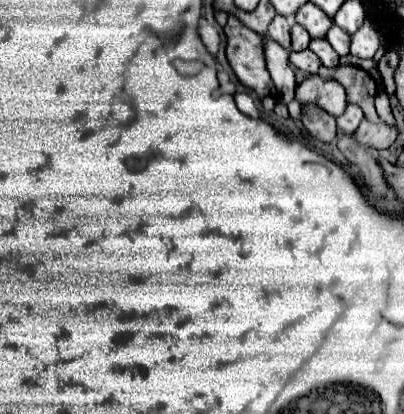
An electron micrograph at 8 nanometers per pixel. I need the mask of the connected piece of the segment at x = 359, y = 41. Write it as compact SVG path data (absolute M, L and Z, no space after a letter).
M371 18L365 20L365 24L351 34L351 56L357 58L373 58L379 48L379 38L377 38L377 28Z

